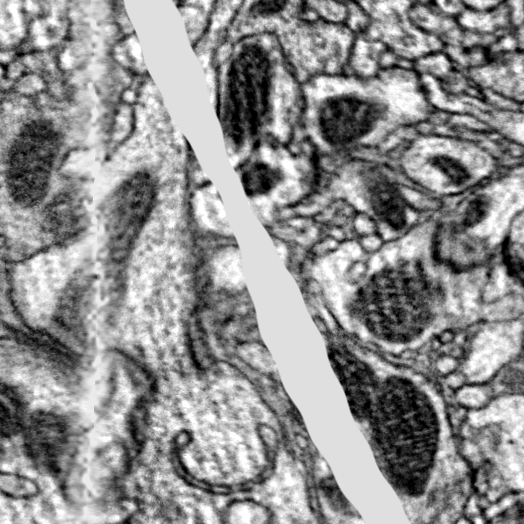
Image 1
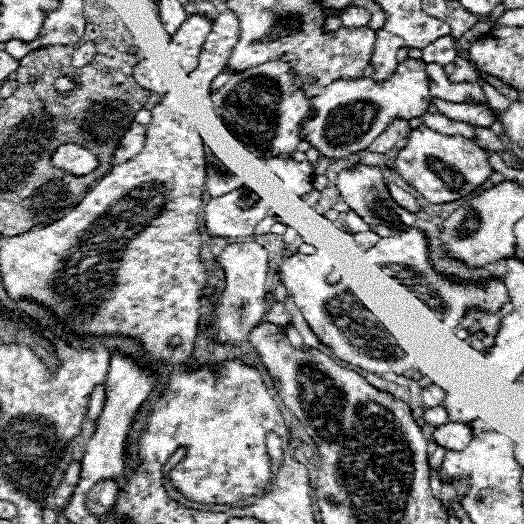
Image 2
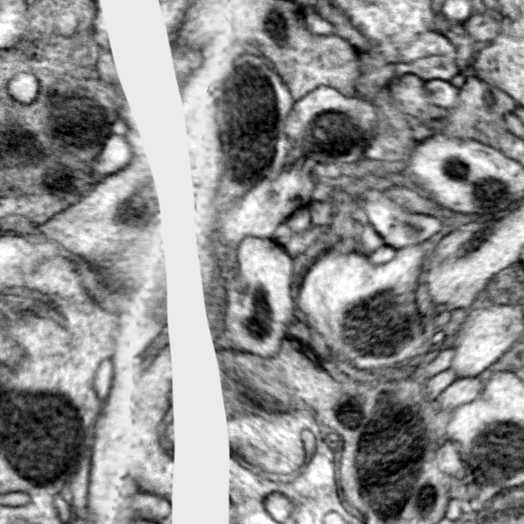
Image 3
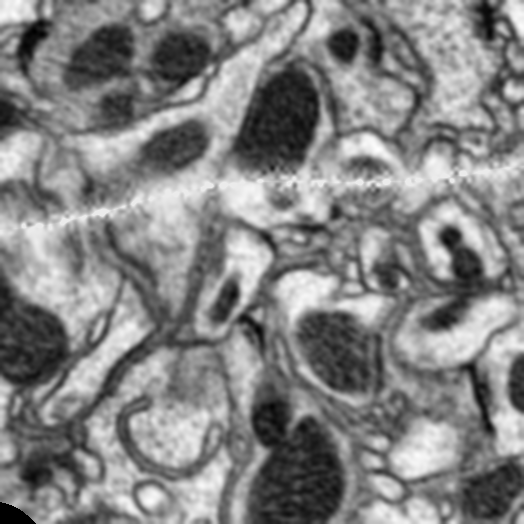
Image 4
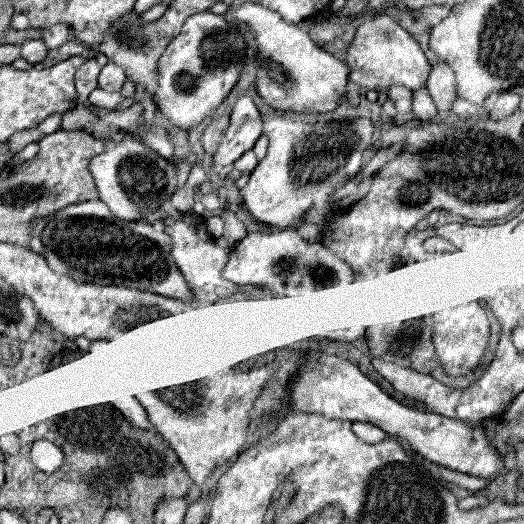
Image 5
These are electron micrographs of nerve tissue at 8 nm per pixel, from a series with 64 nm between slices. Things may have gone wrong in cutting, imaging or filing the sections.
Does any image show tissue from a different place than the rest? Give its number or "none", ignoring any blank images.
none

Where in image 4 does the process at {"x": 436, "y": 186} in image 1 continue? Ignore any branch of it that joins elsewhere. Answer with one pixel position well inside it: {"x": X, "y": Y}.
{"x": 463, "y": 251}

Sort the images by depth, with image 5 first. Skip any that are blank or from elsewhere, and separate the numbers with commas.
5, 3, 4, 2, 1

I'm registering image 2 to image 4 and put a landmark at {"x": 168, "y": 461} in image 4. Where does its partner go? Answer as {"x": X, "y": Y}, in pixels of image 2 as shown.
{"x": 238, "y": 492}

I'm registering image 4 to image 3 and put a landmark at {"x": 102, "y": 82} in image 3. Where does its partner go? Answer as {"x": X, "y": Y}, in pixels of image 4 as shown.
{"x": 223, "y": 29}

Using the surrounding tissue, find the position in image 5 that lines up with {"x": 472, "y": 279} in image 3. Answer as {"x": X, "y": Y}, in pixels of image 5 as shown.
{"x": 317, "y": 65}

